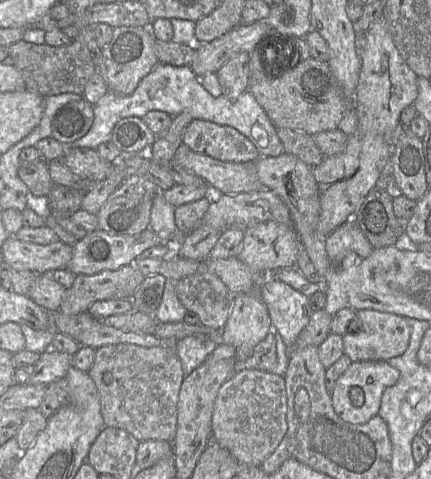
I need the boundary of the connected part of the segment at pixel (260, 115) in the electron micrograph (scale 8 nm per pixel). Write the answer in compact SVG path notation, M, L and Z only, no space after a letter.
M158 63L128 96L120 96L108 91L95 105L94 122L89 132L68 147L96 148L109 142L116 123L128 117L142 118L150 111L162 111L175 117L188 112L193 119L210 121L219 125L230 126L246 136L255 146L259 157L278 157L285 152L283 144L276 133L276 127L255 97L246 91L237 99L228 99L223 94L213 97L200 83L190 66L172 66Z

